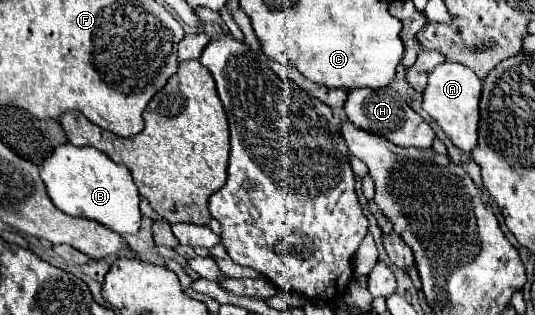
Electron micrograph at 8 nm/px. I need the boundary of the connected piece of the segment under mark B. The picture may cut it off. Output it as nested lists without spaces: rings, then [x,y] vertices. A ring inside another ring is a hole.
[[[70,143],[60,145],[42,165],[40,177],[44,181],[50,201],[72,217],[92,219],[112,229],[118,235],[134,235],[140,227],[140,195],[132,181],[130,171],[114,163],[106,153],[94,147],[74,147]]]

